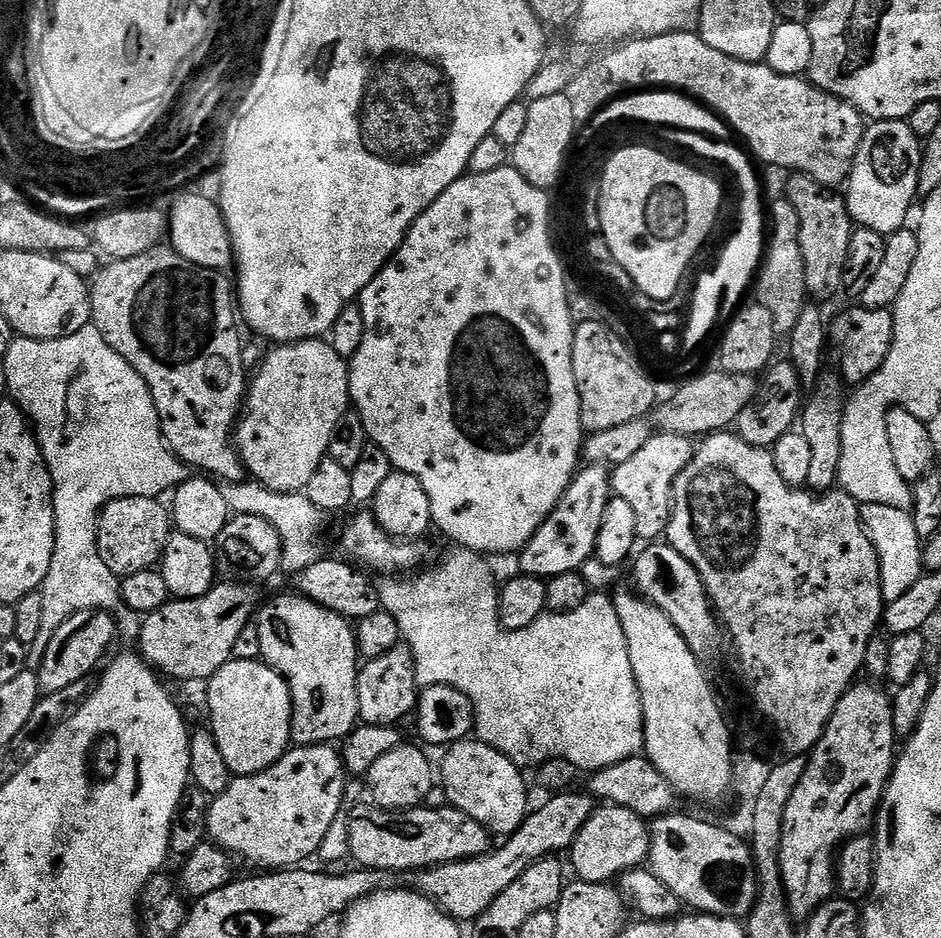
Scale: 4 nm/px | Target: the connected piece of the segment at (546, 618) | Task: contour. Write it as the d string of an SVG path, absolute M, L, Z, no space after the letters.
M467 550L452 551L456 552L450 553L449 556L441 562L441 564L434 565L433 568L429 570L429 572L421 571L419 573L421 576L418 577L417 580L400 580L404 578L397 578L395 575L388 574L383 577L385 580L377 579L375 581L376 593L380 596L381 609L383 609L385 612L389 612L398 622L403 643L407 644L408 648L414 654L414 666L416 667L417 685L419 685L420 688L429 688L435 684L445 684L451 688L462 690L462 694L466 694L466 698L470 698L470 702L472 703L472 723L474 725L475 739L481 740L483 744L489 744L491 748L498 750L502 754L506 754L506 758L510 758L513 762L515 762L515 764L520 765L521 769L524 770L528 770L528 767L530 767L531 764L533 764L533 766L539 766L546 763L548 760L564 759L566 762L573 763L581 773L591 774L597 772L598 770L602 770L603 768L614 766L618 762L622 762L631 756L641 755L644 746L644 711L642 710L642 702L640 701L640 691L636 685L634 670L629 664L626 663L626 649L624 647L624 635L622 634L622 622L618 622L618 618L616 617L616 607L610 603L609 597L607 595L604 597L596 596L596 594L589 594L586 598L586 602L582 602L582 606L578 606L578 610L574 610L573 612L553 612L551 614L545 614L539 616L539 618L536 619L535 622L533 622L532 625L529 626L529 628L526 630L514 630L513 632L507 632L507 630L505 630L500 624L500 588L498 587L498 580L496 584L495 578L492 577L492 568L487 564L489 561L478 552L470 552Z

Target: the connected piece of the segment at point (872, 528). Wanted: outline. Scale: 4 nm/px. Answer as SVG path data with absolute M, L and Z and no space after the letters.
M866 503L860 505L860 521L871 538L875 553L878 554L879 576L885 601L889 603L897 600L910 590L924 573L921 562L923 545L911 513L898 510L897 507Z

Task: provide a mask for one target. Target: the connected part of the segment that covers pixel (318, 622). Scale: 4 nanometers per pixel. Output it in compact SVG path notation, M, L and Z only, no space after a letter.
M280 596L259 609L254 620L259 655L278 675L288 681L292 695L292 744L327 744L343 741L357 727L358 710L358 649L353 625L337 612L326 610L321 604L305 596Z

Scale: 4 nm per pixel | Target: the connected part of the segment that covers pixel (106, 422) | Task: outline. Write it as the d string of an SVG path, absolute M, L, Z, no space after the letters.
M95 326L78 330L78 334L70 334L66 338L54 338L53 340L13 339L9 343L8 349L2 353L2 360L4 360L4 380L8 383L9 390L12 391L9 392L11 399L16 401L16 405L20 407L25 417L30 421L36 441L40 444L40 453L44 455L44 461L52 479L52 505L54 506L56 541L54 542L54 554L50 558L50 570L46 574L43 584L38 589L42 594L42 626L38 629L38 638L34 638L34 642L26 652L27 667L36 670L40 667L43 655L46 654L46 648L49 646L50 640L54 638L55 631L72 615L92 609L115 610L114 608L121 607L121 577L116 576L114 570L110 570L110 566L106 566L106 562L102 562L100 551L96 545L96 523L100 521L100 510L105 508L110 502L121 500L127 496L163 497L163 492L165 494L171 493L179 488L185 480L189 479L190 469L164 443L158 410L154 406L154 398L150 394L146 382L138 374L138 370L134 370L134 366L130 366L130 362L126 362L126 358L122 358L122 354L115 352L105 342L102 334Z

